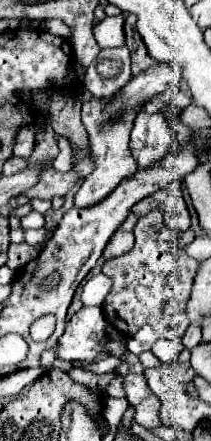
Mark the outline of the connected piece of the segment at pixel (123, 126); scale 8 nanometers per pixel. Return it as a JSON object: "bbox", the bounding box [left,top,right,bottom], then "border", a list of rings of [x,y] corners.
{"bbox":[74,96,142,208],"border":[[[94,96],[82,104],[82,124],[84,124],[86,132],[88,132],[88,136],[90,136],[92,158],[94,158],[94,162],[96,162],[96,168],[94,168],[94,172],[92,172],[90,176],[86,176],[86,180],[82,182],[80,190],[78,190],[76,196],[74,196],[74,204],[80,206],[80,208],[92,206],[92,204],[100,202],[102,198],[106,198],[106,196],[120,184],[122,178],[126,178],[126,176],[130,176],[130,174],[134,174],[134,172],[138,170],[138,168],[136,168],[136,160],[132,158],[132,152],[130,152],[130,144],[128,144],[128,142],[130,142],[132,122],[134,122],[134,118],[138,116],[138,112],[140,112],[142,108],[138,108],[138,110],[136,110],[136,108],[134,108],[134,110],[128,110],[128,112],[120,114],[120,118],[114,116],[110,122],[104,124],[102,114],[104,114],[104,110],[108,108],[108,104],[110,104],[108,100],[104,100],[104,98],[94,98]]]}

